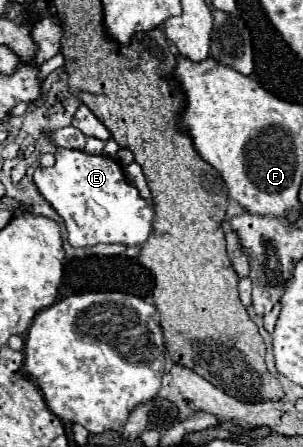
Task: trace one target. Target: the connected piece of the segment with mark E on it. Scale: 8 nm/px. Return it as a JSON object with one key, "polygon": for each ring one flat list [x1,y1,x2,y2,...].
{"polygon":[[58,150,54,166,36,168,34,182,40,194,62,216,74,248,88,248,100,242,142,246,152,230,152,204,142,200,138,190,128,184,122,164,114,158,82,150]]}

